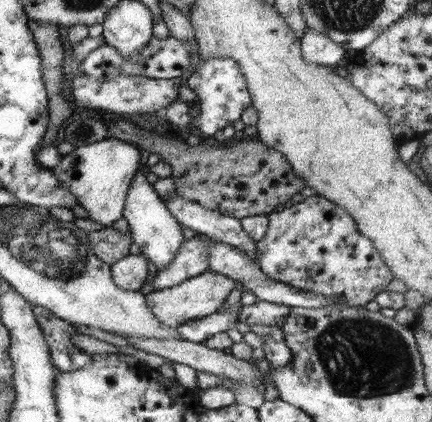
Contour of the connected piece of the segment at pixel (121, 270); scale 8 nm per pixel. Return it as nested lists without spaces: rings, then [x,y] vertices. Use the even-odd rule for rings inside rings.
[[[130,254],[111,266],[112,281],[125,290],[140,291],[148,277],[147,259],[142,254]]]

